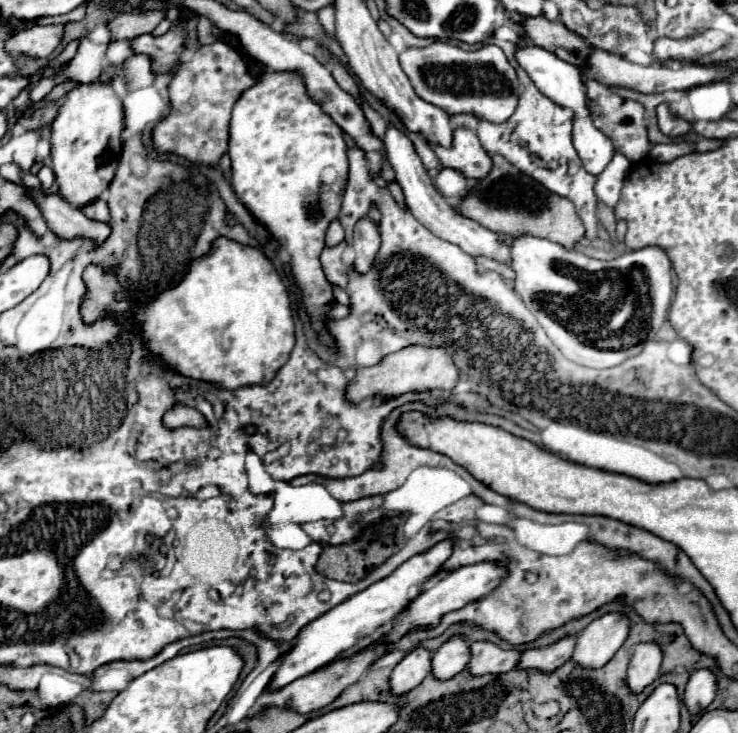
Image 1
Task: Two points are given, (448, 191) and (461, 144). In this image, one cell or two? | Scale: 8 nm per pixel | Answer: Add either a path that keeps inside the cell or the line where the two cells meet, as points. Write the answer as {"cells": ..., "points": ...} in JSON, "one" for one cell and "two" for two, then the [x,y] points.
{"cells":"two","points":[[440,168],[456,169],[456,171],[461,171],[462,175],[465,175],[468,179],[479,180]]}

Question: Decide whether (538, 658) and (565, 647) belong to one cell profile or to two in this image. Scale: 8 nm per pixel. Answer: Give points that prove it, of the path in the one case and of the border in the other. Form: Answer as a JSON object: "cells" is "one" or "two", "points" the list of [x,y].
{"cells":"one","points":[[550,655]]}

